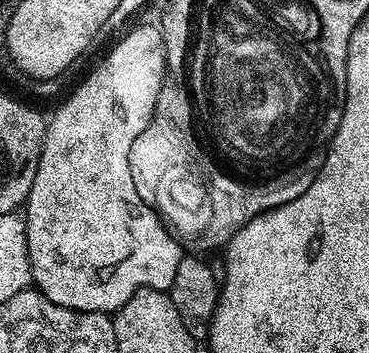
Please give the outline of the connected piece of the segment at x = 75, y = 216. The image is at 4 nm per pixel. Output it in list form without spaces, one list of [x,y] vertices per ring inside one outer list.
[[[140,24],[134,27],[78,84],[77,91],[54,112],[53,118],[51,114],[39,168],[23,207],[32,285],[47,300],[72,310],[109,314],[127,304],[136,290],[168,291],[183,257],[182,243],[171,233],[162,215],[135,192],[135,180],[131,180],[129,171],[131,144],[147,128],[157,94],[167,78],[160,29]]]

